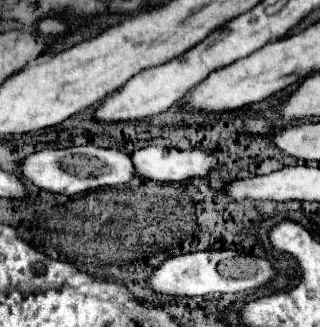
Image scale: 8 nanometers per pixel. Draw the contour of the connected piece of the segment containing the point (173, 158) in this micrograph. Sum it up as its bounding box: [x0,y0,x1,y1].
[131,147,215,183]

